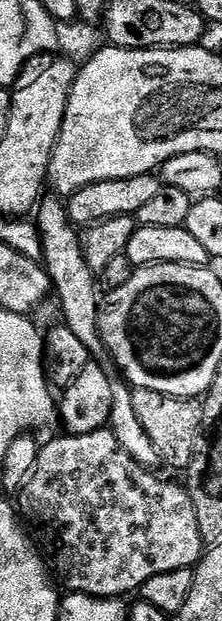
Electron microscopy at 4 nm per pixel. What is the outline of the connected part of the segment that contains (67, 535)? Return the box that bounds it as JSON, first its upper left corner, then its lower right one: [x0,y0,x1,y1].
[17,428,205,599]

